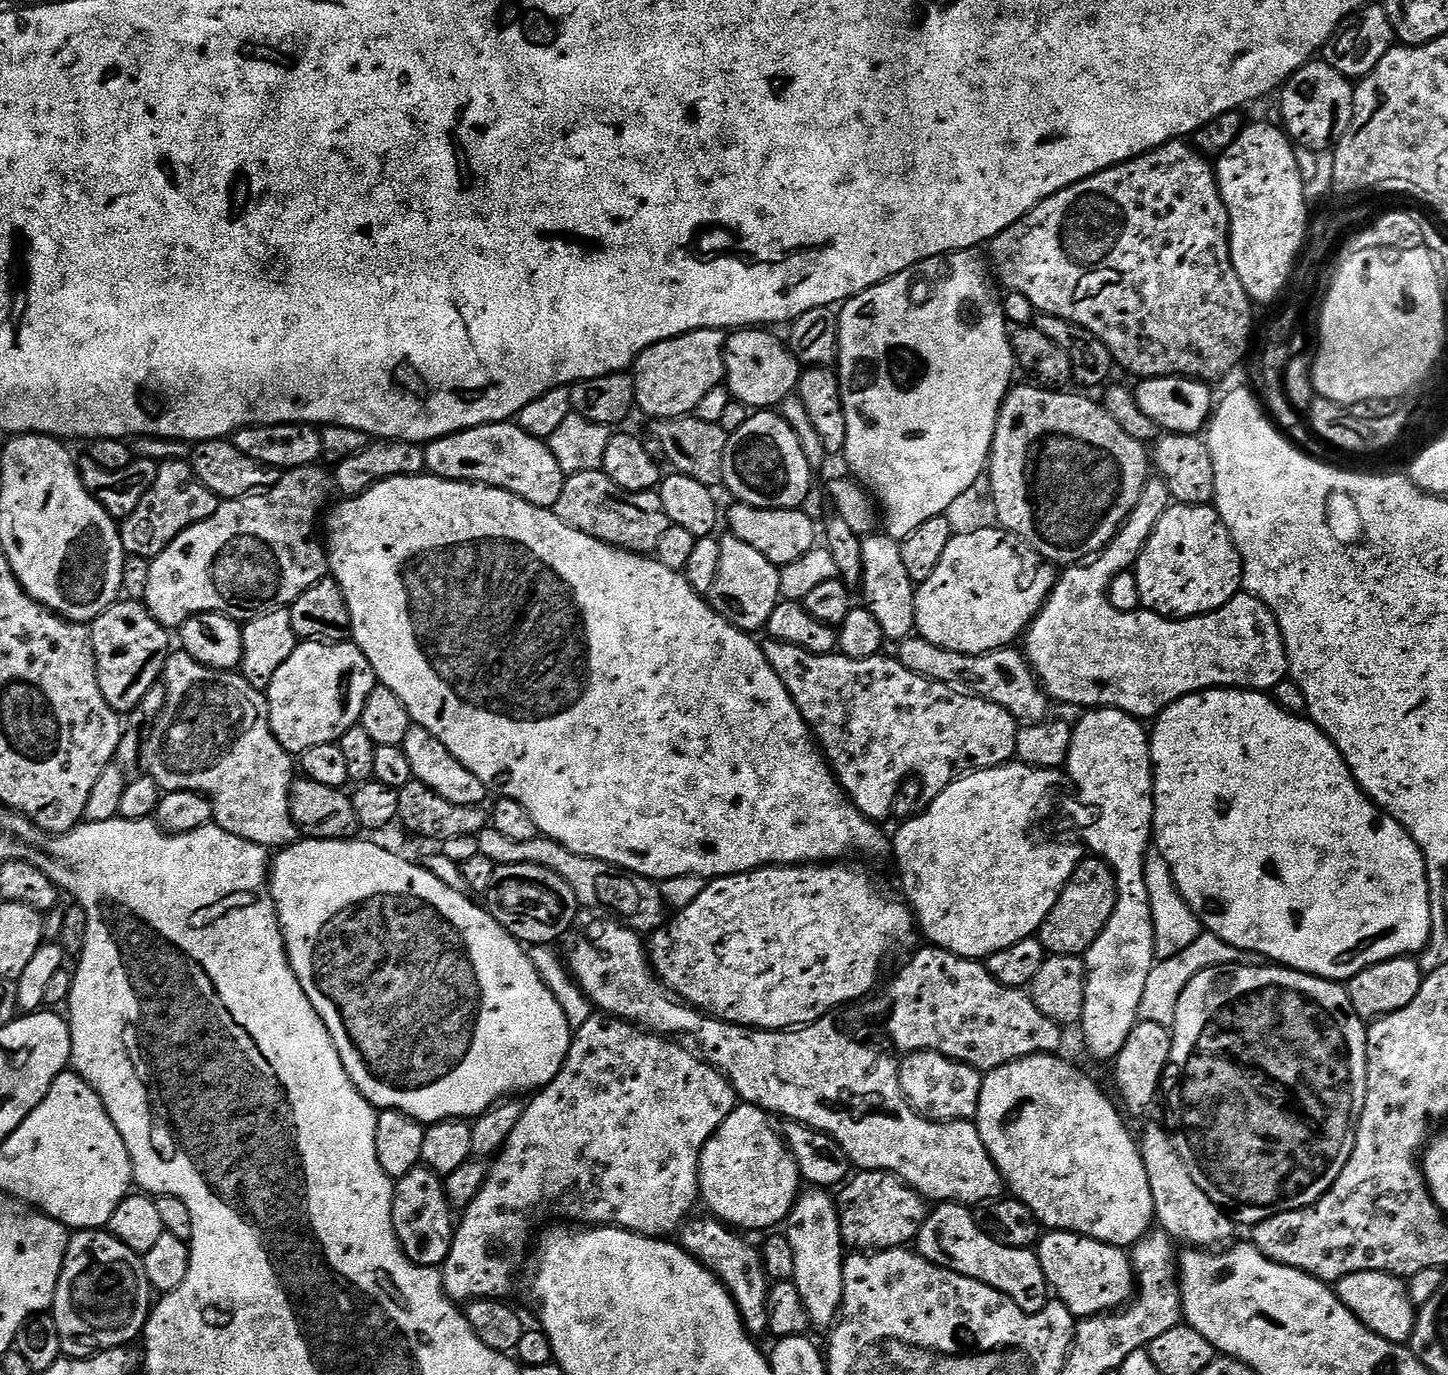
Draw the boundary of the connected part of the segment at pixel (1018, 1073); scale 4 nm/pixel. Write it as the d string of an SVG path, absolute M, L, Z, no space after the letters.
M1060 1054L1027 1056L1021 1060L1004 1064L983 1077L982 1090L978 1098L978 1110L974 1121L978 1134L982 1138L982 1146L986 1146L994 1166L1000 1171L1000 1179L1004 1181L1007 1191L1015 1199L1030 1206L1030 1210L1045 1229L1057 1232L1077 1232L1083 1236L1094 1238L1098 1242L1113 1244L1115 1248L1131 1249L1132 1245L1137 1244L1150 1231L1156 1218L1154 1198L1150 1194L1150 1182L1146 1178L1146 1166L1142 1166L1137 1137L1128 1133L1128 1128L1124 1125L1125 1117L1114 1100L1114 1105L1112 1105L1111 1098L1086 1073L1079 1072L1070 1061L1063 1060L1062 1057L1063 1055Z

